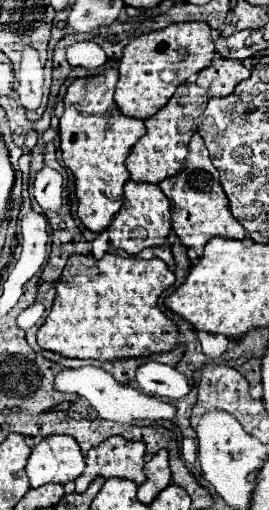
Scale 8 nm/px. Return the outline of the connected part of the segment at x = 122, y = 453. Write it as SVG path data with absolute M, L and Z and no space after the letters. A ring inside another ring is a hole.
M110 437L88 451L86 469L74 481L74 491L84 493L98 475L102 475L104 479L128 479L136 485L142 485L142 481L146 481L144 457L144 443L126 441L122 437Z

